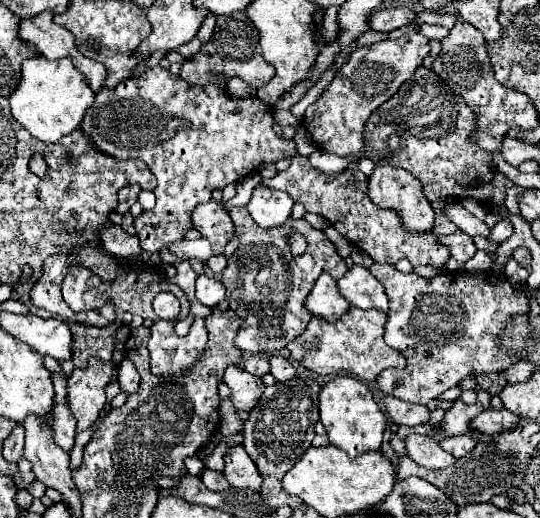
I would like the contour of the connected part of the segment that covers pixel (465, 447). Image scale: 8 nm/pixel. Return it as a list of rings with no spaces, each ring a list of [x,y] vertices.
[[[459,434],[457,438],[441,438],[439,440],[443,450],[453,454],[455,458],[463,458],[467,452],[471,452],[475,448],[475,440],[469,436],[469,434]]]

